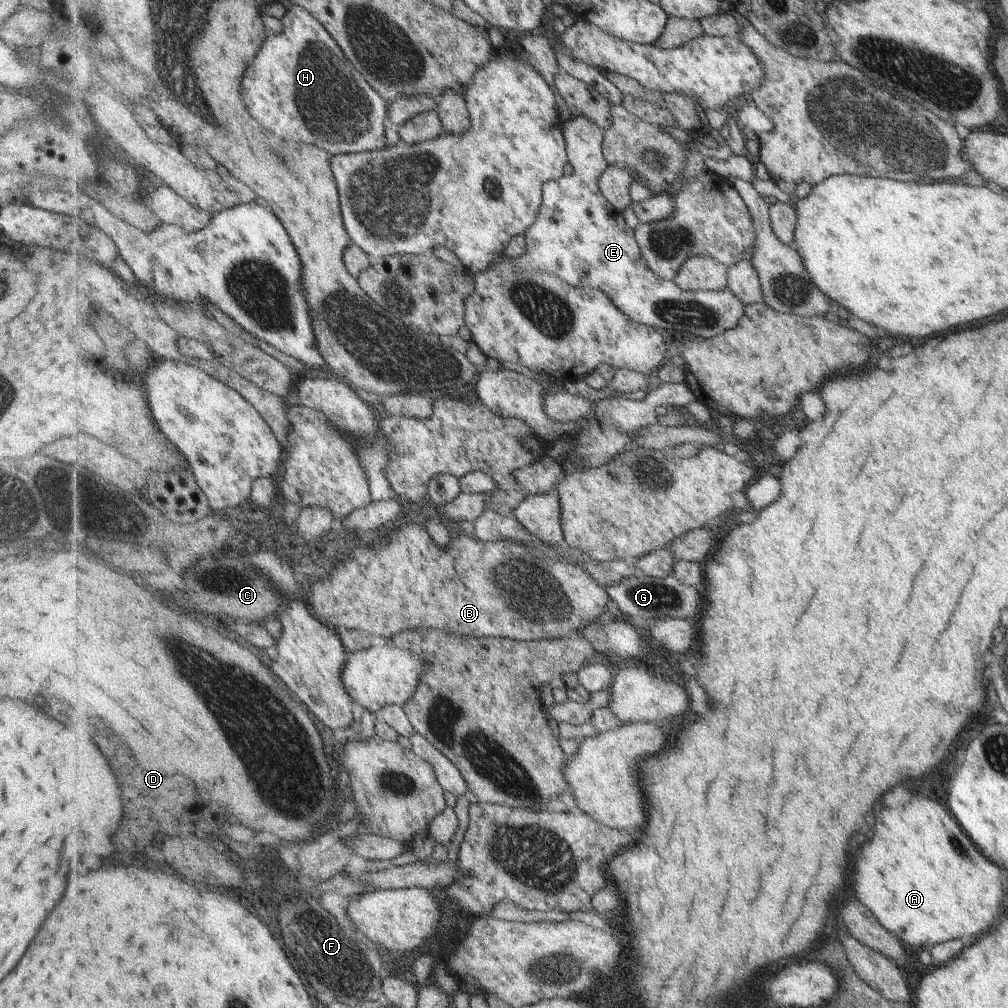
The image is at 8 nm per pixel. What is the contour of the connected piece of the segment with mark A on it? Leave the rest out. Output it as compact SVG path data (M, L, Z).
M913 796L911 798L911 804L909 806L903 806L903 810L887 810L887 814L883 814L883 822L879 822L879 836L873 836L873 840L859 850L859 856L861 858L857 858L857 862L855 862L855 874L853 874L853 886L851 886L853 892L855 892L855 896L857 896L857 900L873 912L873 916L881 922L883 928L887 928L903 944L907 942L909 946L915 946L915 950L923 947L930 948L937 946L939 943L953 939L963 939L965 936L971 936L971 934L975 936L975 934L987 932L993 926L993 922L997 920L997 916L1001 914L1001 900L1003 900L1001 878L1003 878L1003 872L995 864L987 862L975 850L975 846L967 840L967 836L961 832L959 824L937 802L933 802L929 798Z

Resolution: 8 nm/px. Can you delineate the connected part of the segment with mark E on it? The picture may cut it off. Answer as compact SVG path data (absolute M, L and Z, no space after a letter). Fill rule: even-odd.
M585 115L569 119L562 127L574 172L556 181L549 181L544 186L544 201L538 219L525 232L527 252L514 259L513 264L519 269L534 273L554 274L577 288L603 291L632 321L663 330L679 331L686 338L712 339L735 328L745 312L745 306L735 298L731 289L687 292L675 281L668 281L656 275L647 264L642 256L642 248L639 246L635 230L626 224L622 214L617 213L599 186L601 175L610 165L604 150L607 131Z

